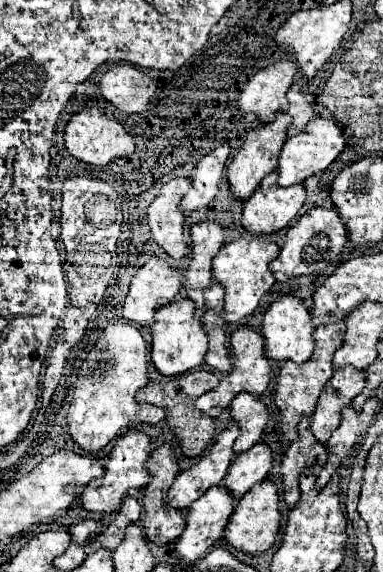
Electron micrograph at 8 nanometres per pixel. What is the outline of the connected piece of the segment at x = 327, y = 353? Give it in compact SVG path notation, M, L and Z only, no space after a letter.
M323 325L323 327L315 329L315 351L307 363L303 363L303 365L297 365L291 361L281 363L279 375L277 375L275 405L281 413L281 431L287 441L293 442L297 439L297 425L301 415L305 415L305 417L313 415L321 389L333 377L333 353L335 353L335 349L341 347L341 343L343 343L343 325Z

